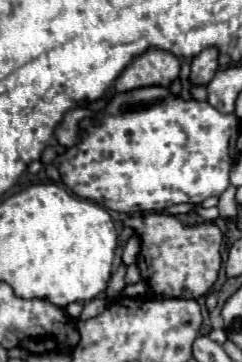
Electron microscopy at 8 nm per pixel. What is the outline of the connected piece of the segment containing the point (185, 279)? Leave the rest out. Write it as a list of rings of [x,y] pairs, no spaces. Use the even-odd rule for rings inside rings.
[[[143,214],[129,216],[125,222],[135,236],[141,240],[141,252],[137,256],[137,268],[141,276],[151,286],[151,290],[161,298],[201,298],[205,296],[217,272],[221,268],[221,230],[215,224],[183,226],[175,216],[169,214]]]

